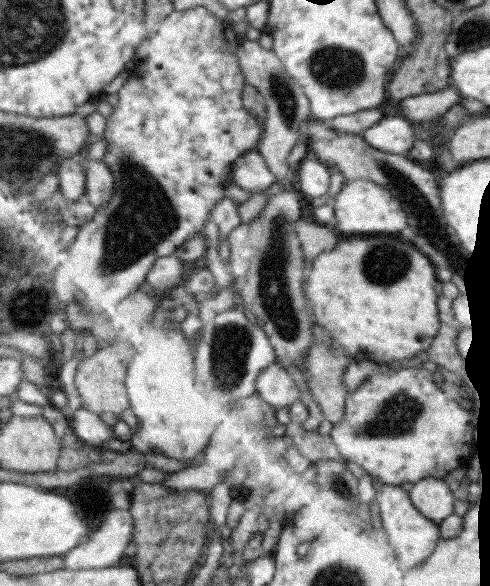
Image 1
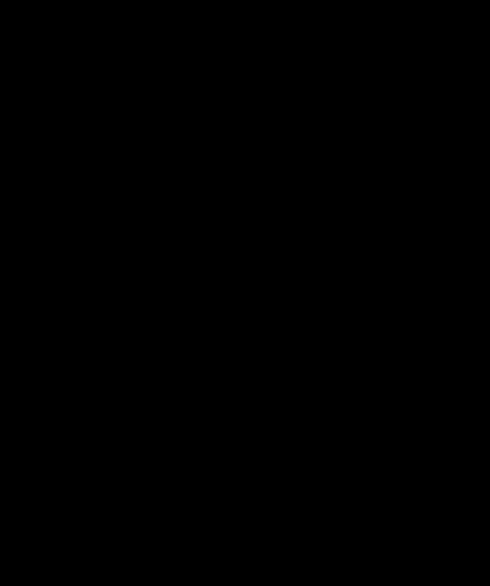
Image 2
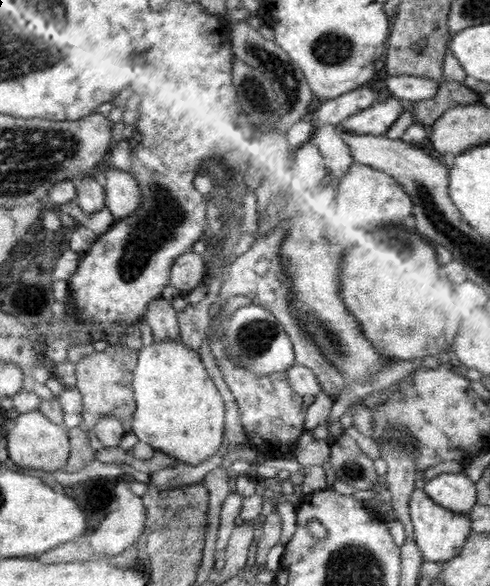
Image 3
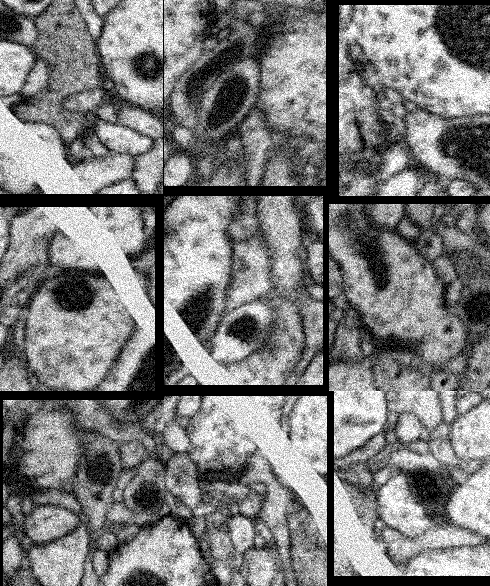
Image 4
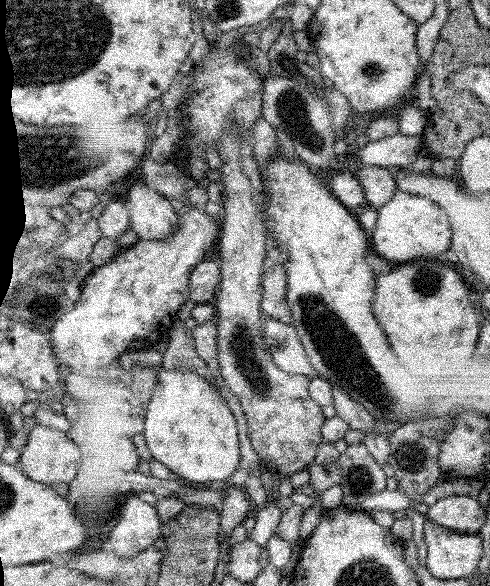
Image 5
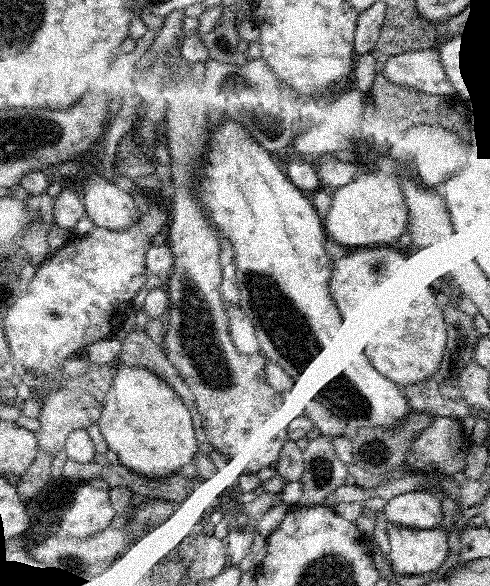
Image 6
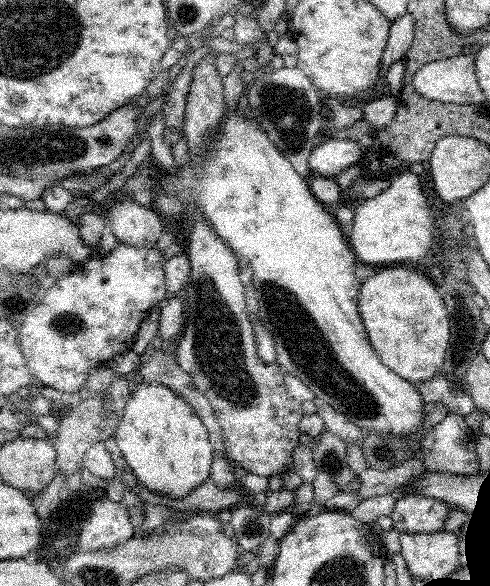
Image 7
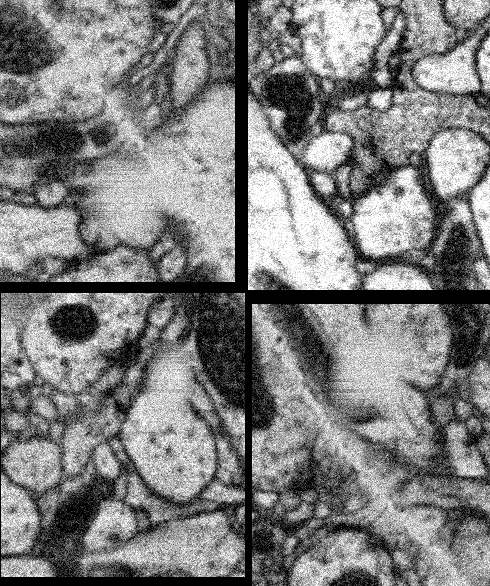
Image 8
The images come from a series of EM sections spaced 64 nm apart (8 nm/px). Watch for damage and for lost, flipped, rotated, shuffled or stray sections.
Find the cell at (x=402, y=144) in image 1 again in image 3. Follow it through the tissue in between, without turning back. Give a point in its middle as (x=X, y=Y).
(x=378, y=120)

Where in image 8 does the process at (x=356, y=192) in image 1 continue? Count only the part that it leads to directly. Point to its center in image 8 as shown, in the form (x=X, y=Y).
(x=396, y=217)

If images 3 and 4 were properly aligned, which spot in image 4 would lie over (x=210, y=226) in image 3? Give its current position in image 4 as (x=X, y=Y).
(x=296, y=218)

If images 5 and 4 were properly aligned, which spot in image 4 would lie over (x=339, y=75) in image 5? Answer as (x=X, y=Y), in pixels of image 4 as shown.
(x=179, y=61)

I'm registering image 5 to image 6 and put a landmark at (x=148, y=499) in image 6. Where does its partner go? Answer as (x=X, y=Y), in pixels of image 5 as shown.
(x=194, y=514)

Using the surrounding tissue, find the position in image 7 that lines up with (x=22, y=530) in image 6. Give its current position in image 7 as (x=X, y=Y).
(x=42, y=543)

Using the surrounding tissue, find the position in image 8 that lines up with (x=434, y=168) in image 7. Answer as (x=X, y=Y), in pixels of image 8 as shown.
(x=432, y=159)

